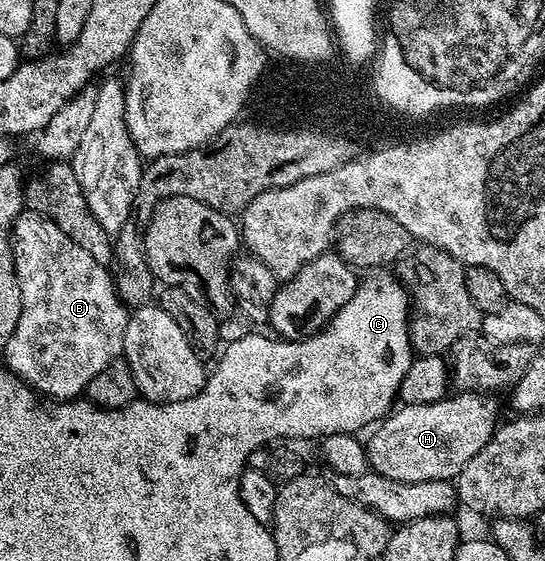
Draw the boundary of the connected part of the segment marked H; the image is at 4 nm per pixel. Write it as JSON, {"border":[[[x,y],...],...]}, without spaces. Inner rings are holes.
{"border":[[[459,391],[454,395],[431,405],[403,405],[378,422],[375,434],[365,441],[370,472],[405,483],[458,478],[465,463],[489,443],[500,418],[494,396],[478,391]]]}

